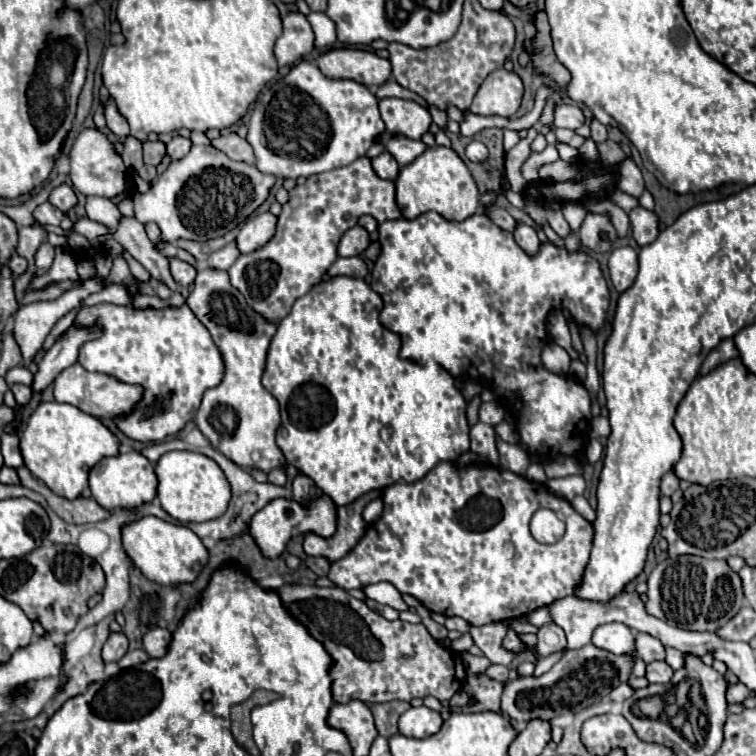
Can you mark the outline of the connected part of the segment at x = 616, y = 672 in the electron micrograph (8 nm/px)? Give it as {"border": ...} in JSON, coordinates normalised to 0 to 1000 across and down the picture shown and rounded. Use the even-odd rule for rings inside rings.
{"border":[[[775,853],[762,861],[749,861],[743,872],[717,896],[701,893],[672,903],[664,917],[664,940],[672,943],[677,951],[683,951],[688,962],[693,962],[701,951],[730,954],[738,946],[765,943],[770,935],[786,927],[796,927],[810,914],[810,906],[817,909],[828,903],[833,893],[836,893],[833,869],[810,866],[786,853]]]}

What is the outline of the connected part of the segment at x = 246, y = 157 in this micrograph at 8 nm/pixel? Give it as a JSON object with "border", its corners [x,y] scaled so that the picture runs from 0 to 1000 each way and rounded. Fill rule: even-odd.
{"border":[[[312,176],[304,179],[294,179],[291,184],[283,184],[280,192],[291,200],[296,200],[304,210],[310,213],[323,213],[323,216],[336,216],[336,200],[331,194],[331,189],[320,181],[315,181]]]}

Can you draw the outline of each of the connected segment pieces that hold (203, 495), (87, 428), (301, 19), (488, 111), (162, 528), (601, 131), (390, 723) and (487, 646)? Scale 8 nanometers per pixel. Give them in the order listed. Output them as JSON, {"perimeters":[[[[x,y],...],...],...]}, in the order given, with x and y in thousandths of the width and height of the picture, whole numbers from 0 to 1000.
{"perimeters":[[[[225,597],[206,612],[209,660],[220,679],[235,689],[278,689],[299,679],[304,665],[304,639],[294,628],[288,612],[254,597]]],[[[74,530],[53,533],[26,575],[29,604],[40,626],[85,660],[101,660],[103,655],[108,655],[108,649],[116,647],[119,620],[132,607],[156,602],[156,591],[159,583],[140,562],[135,562],[132,554],[108,546],[95,536]]],[[[389,15],[376,22],[376,41],[365,52],[362,73],[368,78],[368,86],[386,86],[397,81],[402,73],[407,73],[415,62],[415,41],[407,30],[407,25]]],[[[669,91],[651,94],[635,112],[622,147],[630,152],[677,155],[690,134],[693,112],[683,97]]],[[[188,684],[161,700],[161,718],[177,747],[212,774],[254,771],[275,745],[275,726],[267,713],[246,694],[230,694],[209,684]]],[[[788,155],[783,157],[780,171],[783,171],[783,176],[780,176],[780,184],[783,184],[783,187],[796,189],[796,187],[802,187],[802,184],[804,184],[804,179],[802,179],[802,168],[799,168]]],[[[516,927],[516,930],[495,930],[489,933],[489,940],[495,946],[497,964],[505,975],[519,975],[526,970],[526,948],[542,935],[537,927]]],[[[646,824],[646,827],[635,827],[635,829],[622,829],[622,840],[624,840],[627,851],[643,864],[648,877],[672,880],[675,872],[680,869],[680,864],[667,858],[667,853],[664,853],[664,848],[669,843],[669,829],[664,824]]]]}

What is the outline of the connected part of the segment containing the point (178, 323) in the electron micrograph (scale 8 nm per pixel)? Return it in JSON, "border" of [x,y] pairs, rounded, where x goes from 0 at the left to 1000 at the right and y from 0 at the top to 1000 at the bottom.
{"border":[[[132,401],[127,406],[111,406],[98,430],[130,430],[138,438],[132,448],[106,459],[103,480],[116,491],[132,491],[156,504],[190,512],[190,525],[177,546],[151,554],[153,562],[180,583],[214,583],[222,575],[233,575],[259,549],[270,517],[294,504],[294,467],[246,403],[238,409],[185,411],[167,403]]]}

